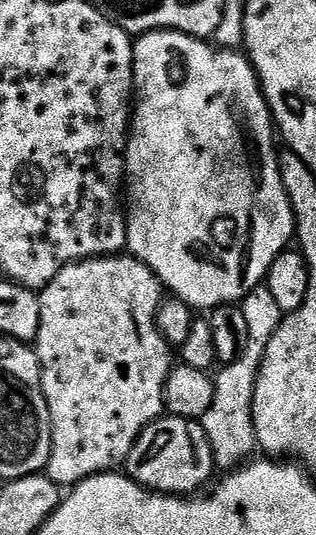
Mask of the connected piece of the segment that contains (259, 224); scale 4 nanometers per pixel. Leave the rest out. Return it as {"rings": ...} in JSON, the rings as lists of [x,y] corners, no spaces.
{"rings":[[[148,31],[146,35],[136,36],[133,44],[133,90],[135,92],[135,102],[131,107],[131,130],[128,132],[127,142],[125,144],[124,178],[124,182],[127,184],[127,218],[125,221],[127,251],[128,254],[142,259],[142,261],[161,278],[162,284],[164,284],[168,290],[170,287],[171,290],[169,291],[192,309],[198,309],[198,307],[212,309],[214,307],[221,307],[225,303],[234,305],[240,304],[241,300],[247,297],[247,293],[251,293],[251,289],[260,287],[266,282],[266,276],[269,274],[272,263],[290,246],[288,243],[290,242],[292,244],[295,239],[293,206],[291,205],[289,194],[283,185],[281,174],[279,173],[279,165],[277,164],[278,152],[276,150],[273,151],[273,127],[261,115],[257,115],[253,119],[253,67],[241,54],[242,52],[240,50],[219,47],[204,39],[195,39],[192,35],[184,35],[181,31]]]}

